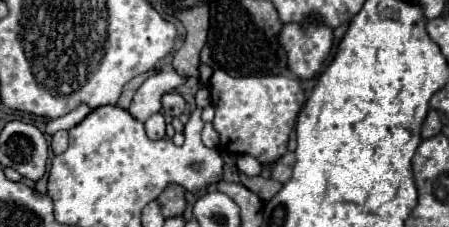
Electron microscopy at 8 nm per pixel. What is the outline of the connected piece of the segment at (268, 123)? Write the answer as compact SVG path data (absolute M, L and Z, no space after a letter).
M215 70L209 80L211 104L215 108L213 126L221 136L221 150L231 154L249 154L261 164L275 162L287 152L289 134L297 114L305 104L301 82L291 76L229 76Z

